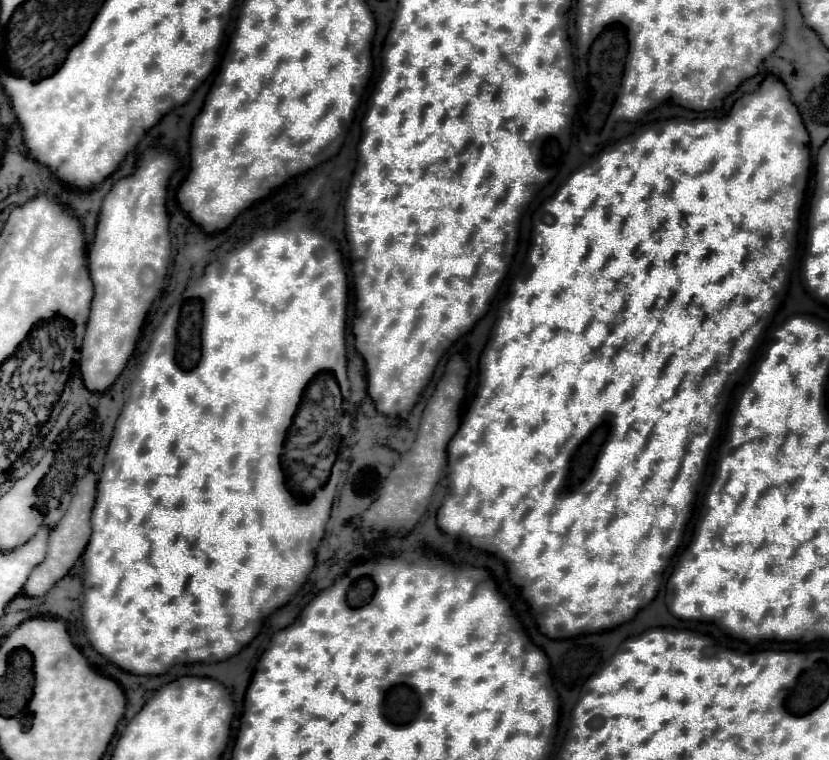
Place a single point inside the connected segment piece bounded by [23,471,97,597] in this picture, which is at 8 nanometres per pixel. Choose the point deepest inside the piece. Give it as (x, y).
(66, 543)

